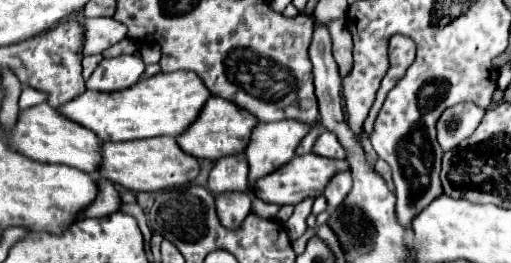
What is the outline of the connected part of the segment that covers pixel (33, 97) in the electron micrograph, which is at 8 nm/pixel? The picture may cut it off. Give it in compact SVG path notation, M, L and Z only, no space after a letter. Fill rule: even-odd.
M24 87L22 93L20 93L20 101L18 101L20 111L30 109L30 107L34 107L34 105L38 105L38 103L46 103L46 97L48 97L48 95L42 93L42 91L38 91L38 89Z

